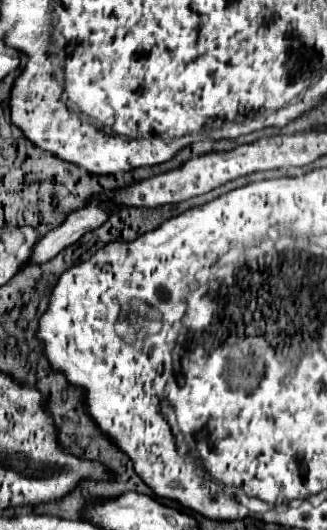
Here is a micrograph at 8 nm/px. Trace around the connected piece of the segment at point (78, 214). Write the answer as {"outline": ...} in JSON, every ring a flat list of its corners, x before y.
{"outline":[[103,204,103,210,99,210,99,206,85,206,85,208,79,208,79,210,71,212,71,214,65,218,63,224,59,224,57,228,49,230,43,238,39,238,39,242,37,242,35,250,33,250,33,254,29,256,29,264,43,264,43,262,53,260,61,250,65,250,67,246,75,244,85,232,99,228,99,226,109,218,107,212,109,212,109,208,105,208,105,204]]}

